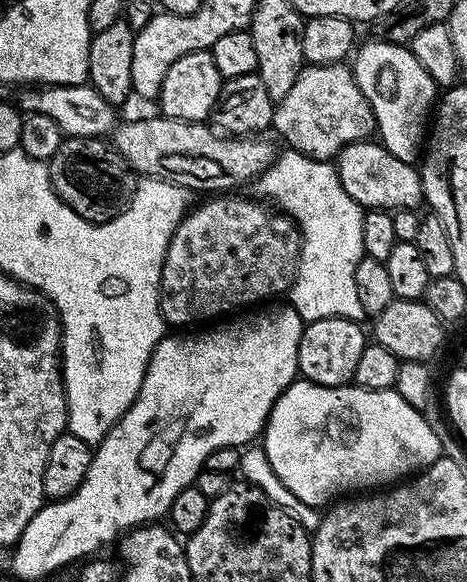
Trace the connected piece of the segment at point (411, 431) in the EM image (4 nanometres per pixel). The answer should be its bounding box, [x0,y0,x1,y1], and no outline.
[261,377,441,509]

